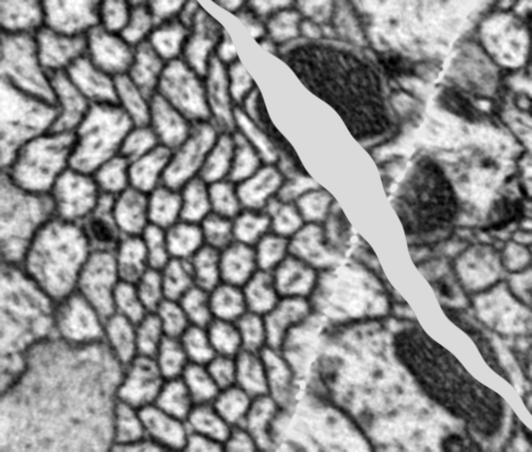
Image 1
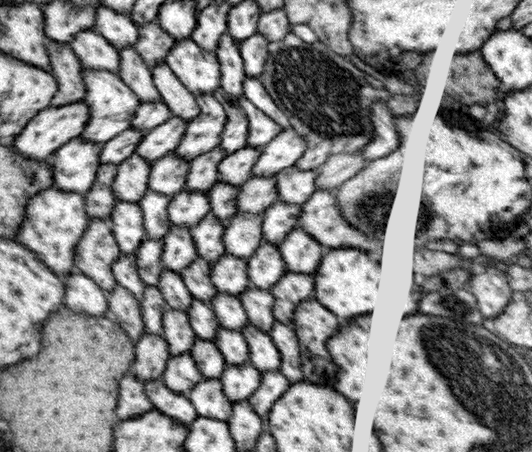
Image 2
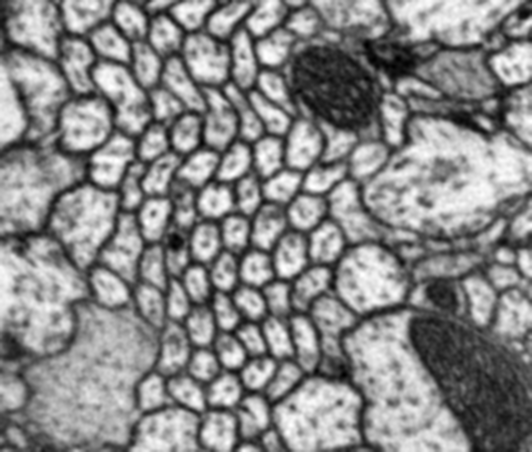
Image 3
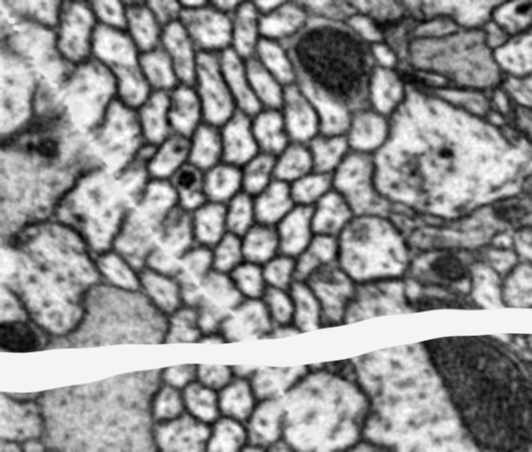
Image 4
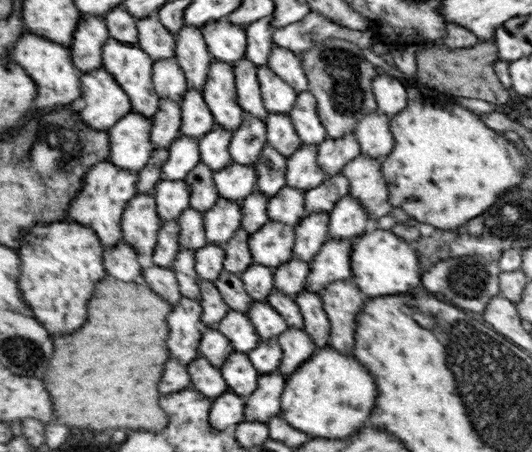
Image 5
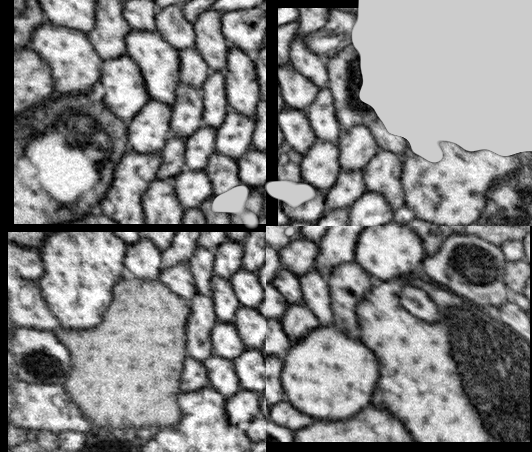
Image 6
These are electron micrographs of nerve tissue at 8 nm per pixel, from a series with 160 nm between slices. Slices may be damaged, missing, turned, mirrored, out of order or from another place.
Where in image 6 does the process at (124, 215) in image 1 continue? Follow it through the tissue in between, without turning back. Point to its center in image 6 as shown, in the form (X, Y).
(202, 145)

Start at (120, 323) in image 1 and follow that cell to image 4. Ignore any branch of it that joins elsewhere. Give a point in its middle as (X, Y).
(163, 291)

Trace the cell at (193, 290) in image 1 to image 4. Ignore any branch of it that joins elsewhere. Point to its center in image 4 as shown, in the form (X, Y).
(229, 254)

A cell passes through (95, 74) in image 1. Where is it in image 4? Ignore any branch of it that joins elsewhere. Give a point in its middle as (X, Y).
(109, 7)

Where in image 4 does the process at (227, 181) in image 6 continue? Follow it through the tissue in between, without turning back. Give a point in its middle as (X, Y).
(190, 181)

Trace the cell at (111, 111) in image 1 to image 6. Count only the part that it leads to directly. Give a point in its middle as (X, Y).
(160, 62)

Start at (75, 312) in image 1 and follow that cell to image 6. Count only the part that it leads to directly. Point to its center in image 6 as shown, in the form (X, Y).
(144, 259)

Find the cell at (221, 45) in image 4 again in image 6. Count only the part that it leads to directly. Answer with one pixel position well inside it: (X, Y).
(246, 31)

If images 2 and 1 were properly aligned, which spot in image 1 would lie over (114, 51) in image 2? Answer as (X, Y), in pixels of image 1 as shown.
(112, 65)

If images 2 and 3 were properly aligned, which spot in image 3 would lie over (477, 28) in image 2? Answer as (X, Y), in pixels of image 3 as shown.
(471, 27)

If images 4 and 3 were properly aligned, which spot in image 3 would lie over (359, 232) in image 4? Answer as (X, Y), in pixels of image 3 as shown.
(364, 253)

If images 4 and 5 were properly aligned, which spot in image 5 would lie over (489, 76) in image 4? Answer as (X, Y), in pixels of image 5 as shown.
(493, 90)

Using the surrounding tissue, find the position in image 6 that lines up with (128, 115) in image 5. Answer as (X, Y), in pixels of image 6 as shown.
(141, 113)

